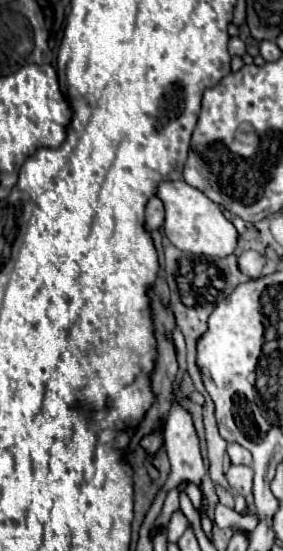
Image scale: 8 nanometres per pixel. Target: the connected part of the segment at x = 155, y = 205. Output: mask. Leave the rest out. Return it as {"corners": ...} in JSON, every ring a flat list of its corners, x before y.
{"corners":[[153,196,145,210,145,230,147,232,157,230,161,224,163,224,163,204,157,196]]}

